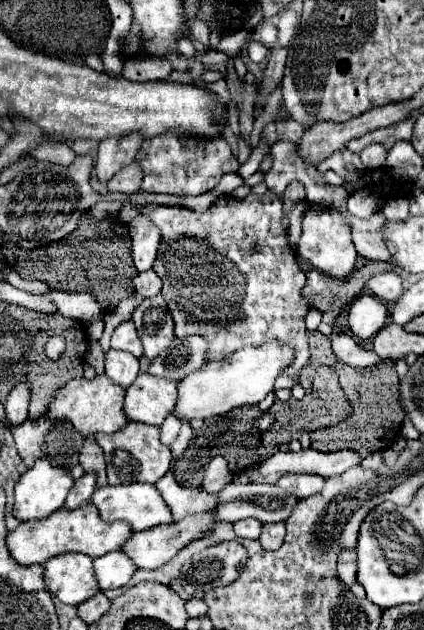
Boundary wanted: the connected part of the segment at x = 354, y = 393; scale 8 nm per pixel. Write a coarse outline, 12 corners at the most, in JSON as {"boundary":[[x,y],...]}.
{"boundary":[[310,331],[312,387],[320,365],[338,371],[348,419],[310,433],[312,449],[366,457],[400,435],[394,363],[348,367],[330,337]]}

